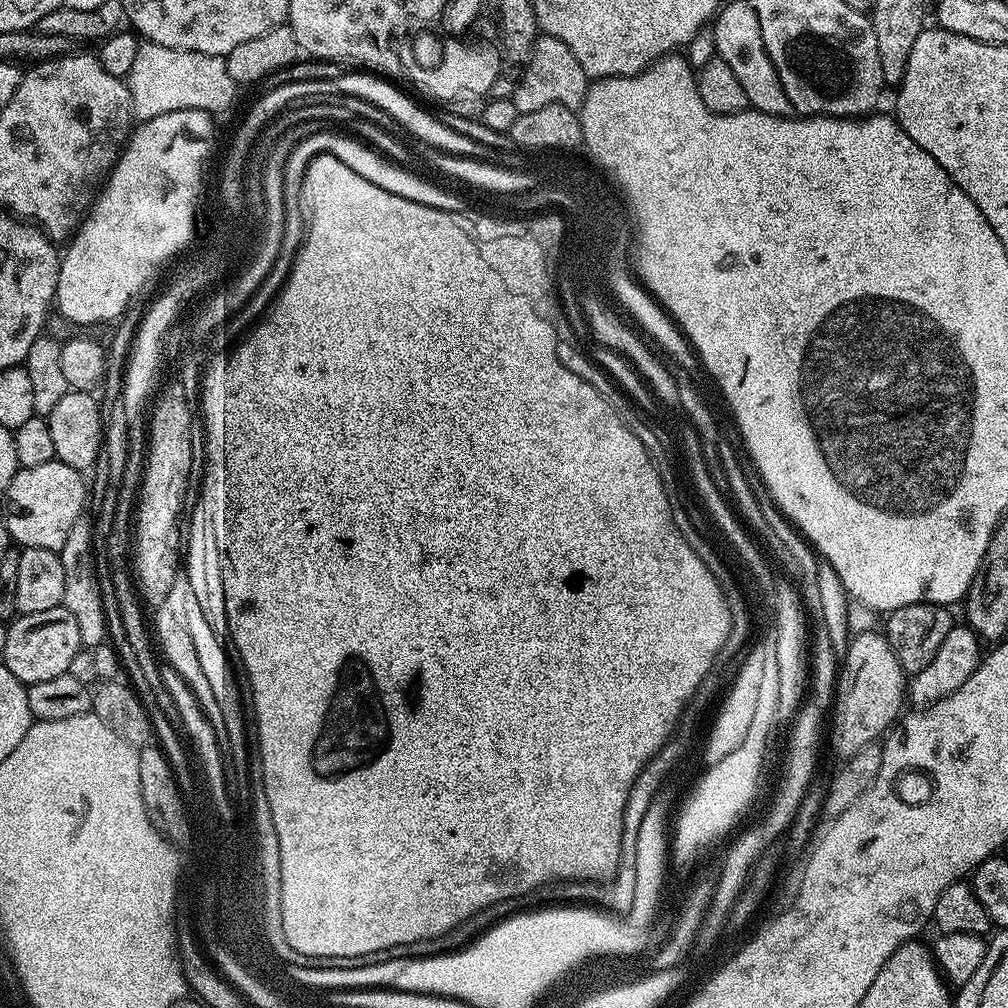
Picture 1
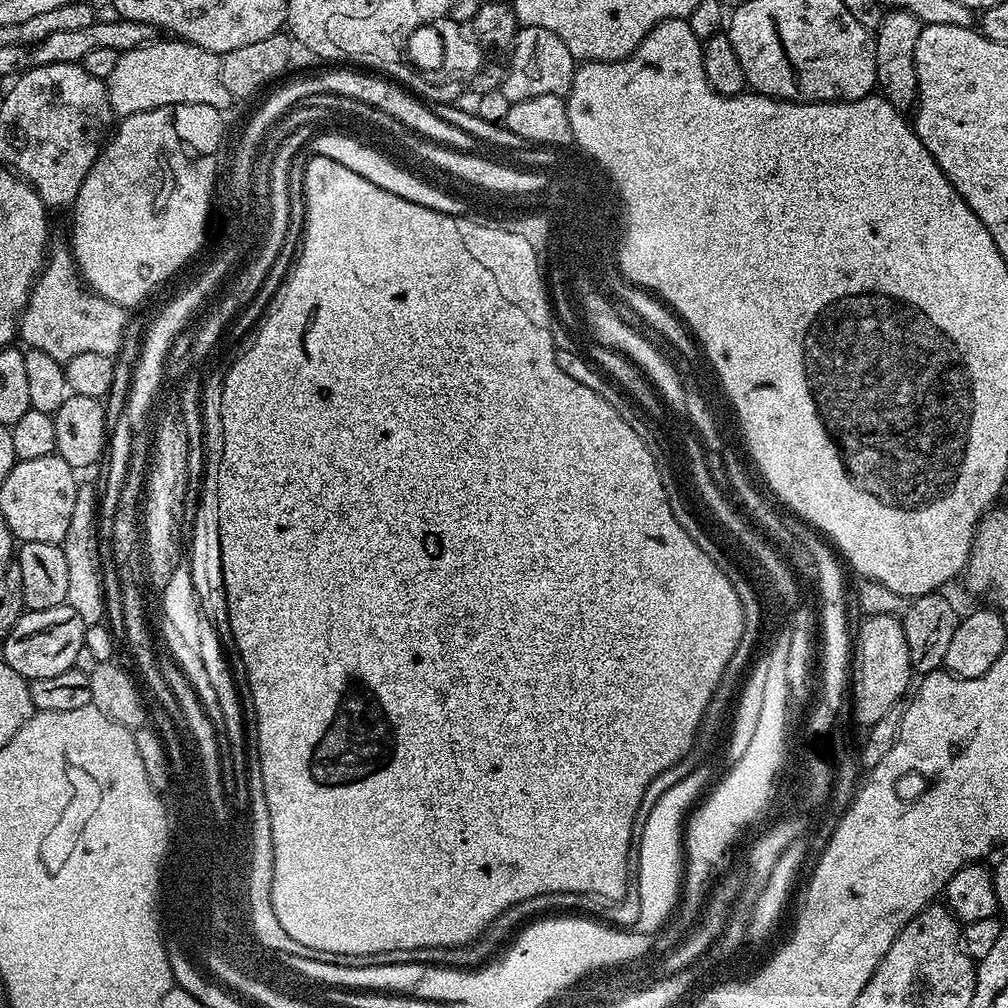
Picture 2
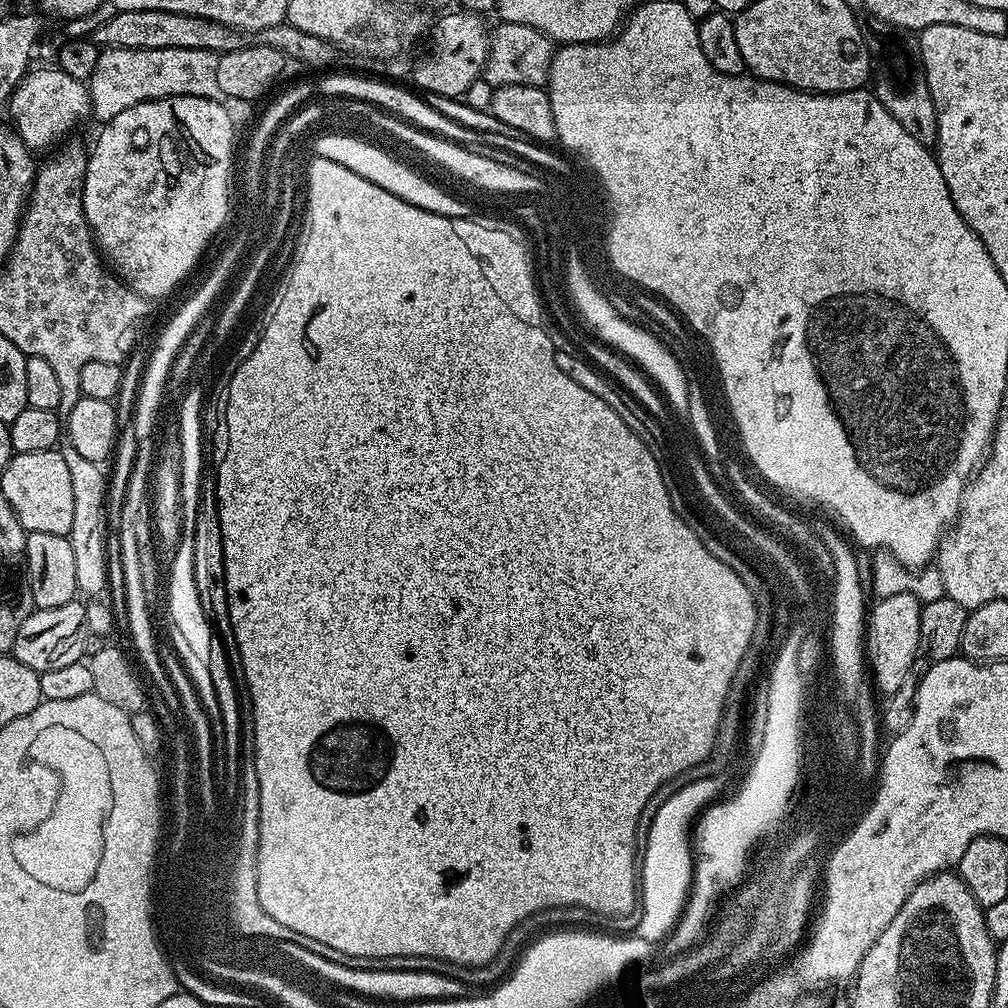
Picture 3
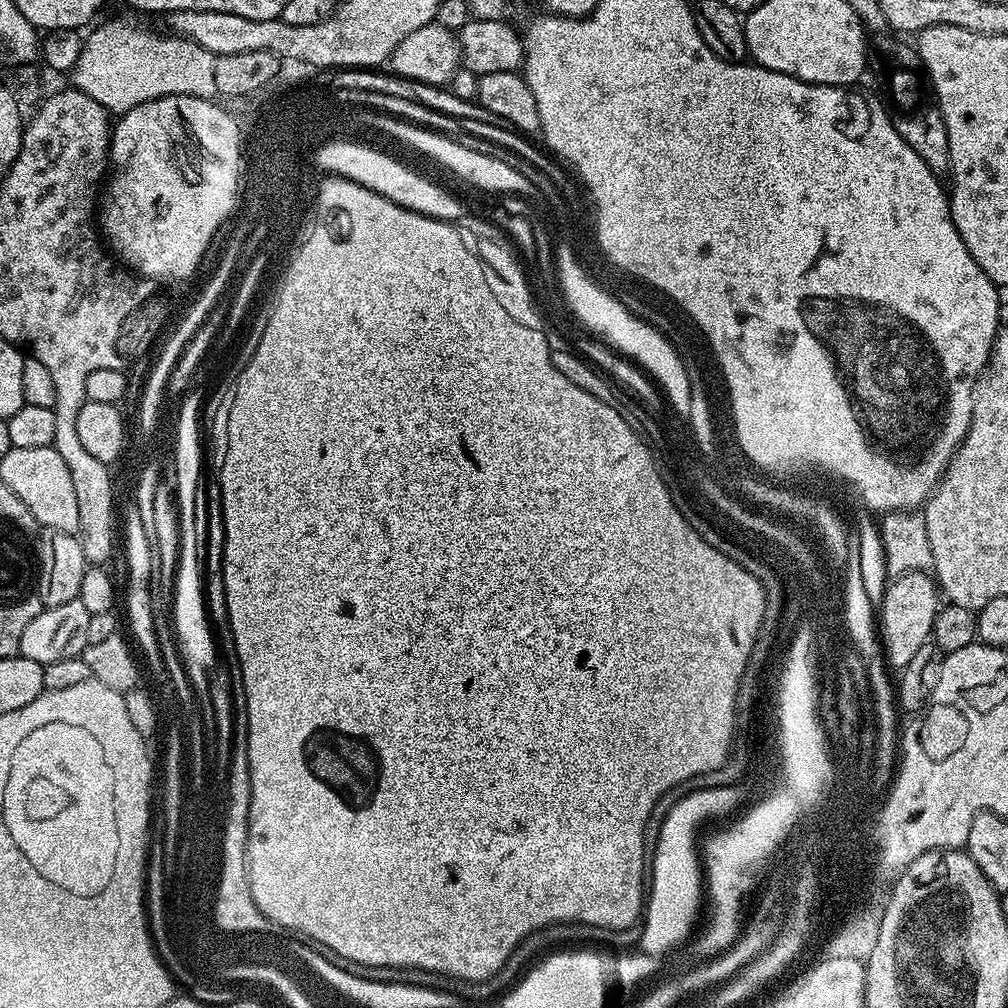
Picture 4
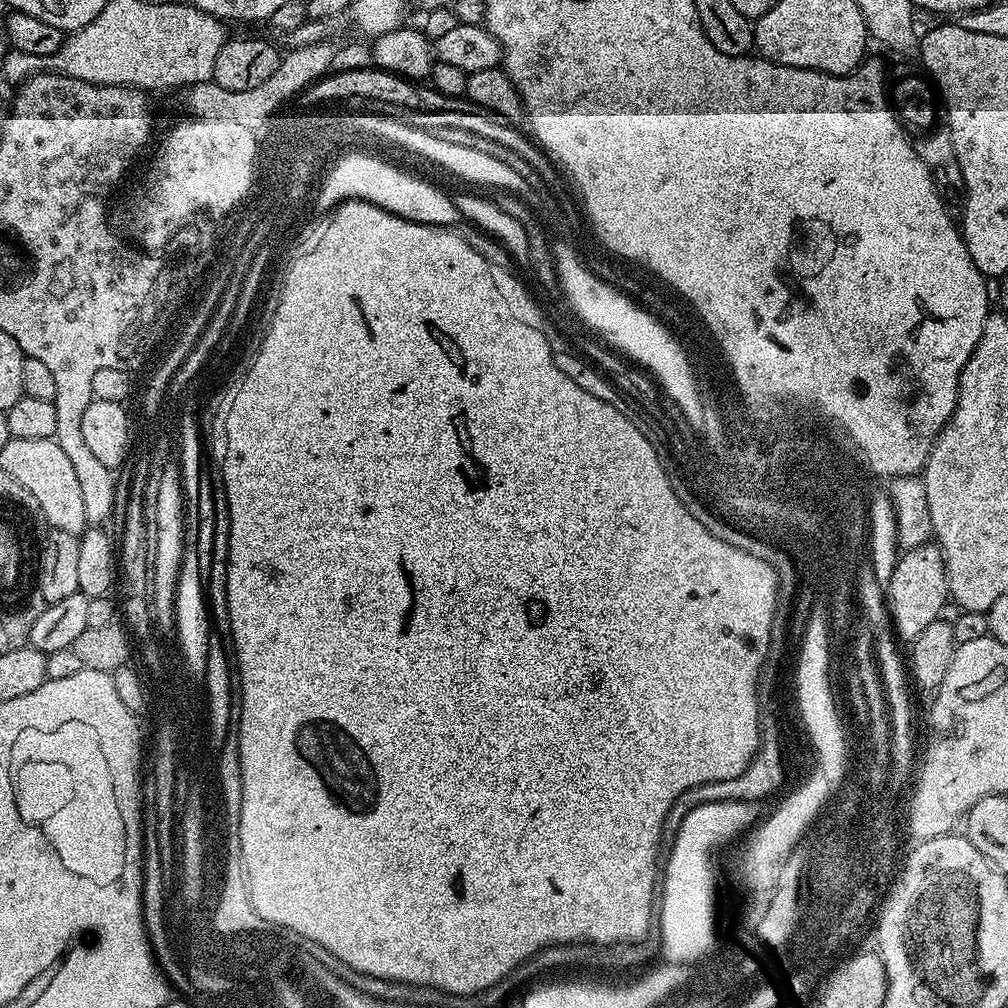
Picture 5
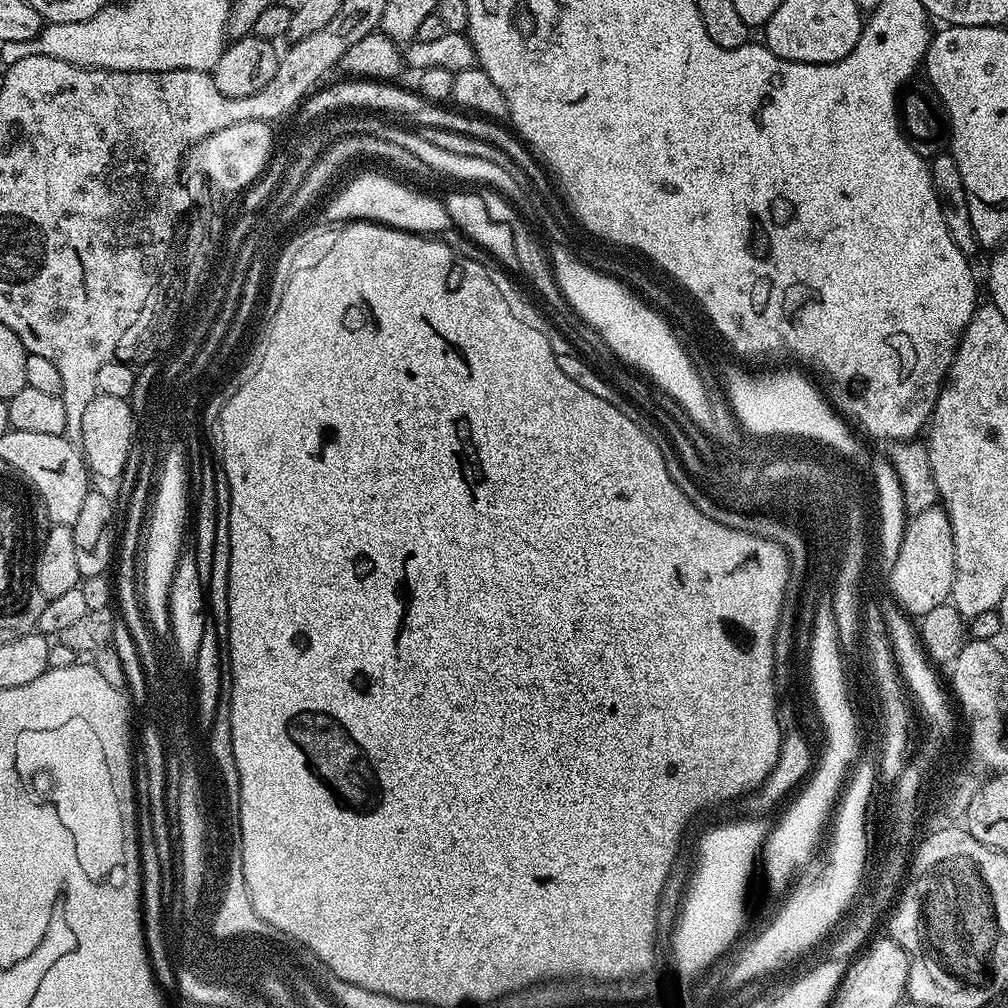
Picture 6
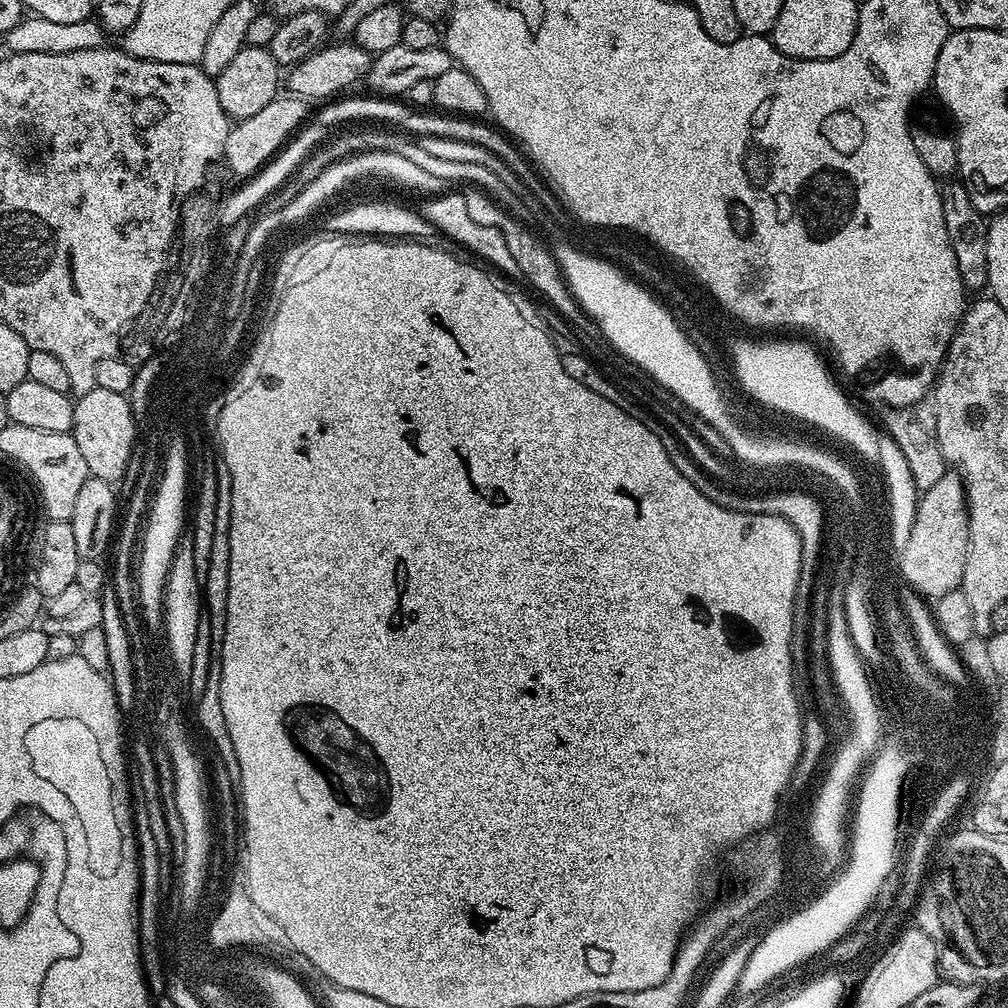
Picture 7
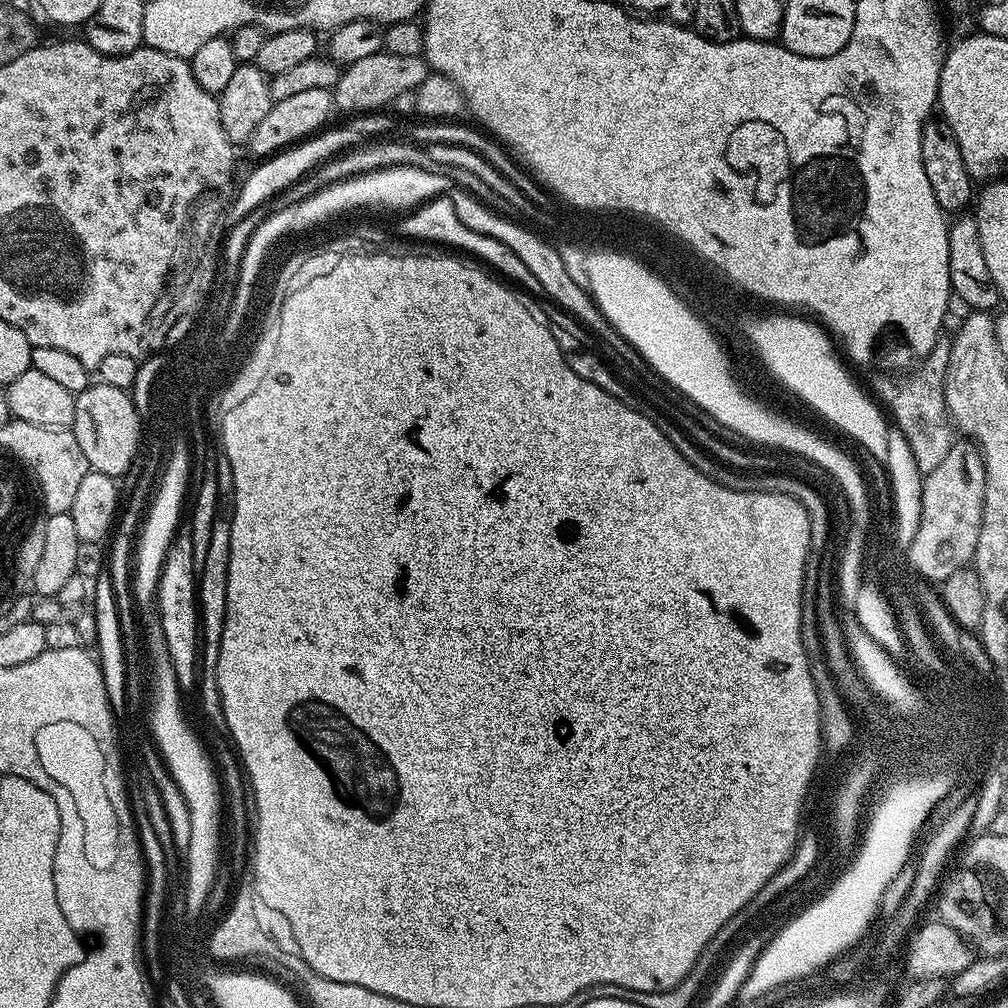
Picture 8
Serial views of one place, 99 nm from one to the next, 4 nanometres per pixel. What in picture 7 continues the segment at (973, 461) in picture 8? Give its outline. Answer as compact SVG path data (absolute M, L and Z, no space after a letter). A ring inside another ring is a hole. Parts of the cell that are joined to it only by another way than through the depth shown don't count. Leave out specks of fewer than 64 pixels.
M946 470L930 490L919 493L910 538L906 538L906 548L898 559L898 567L914 591L935 598L959 589L967 549L968 494L963 479L955 471Z

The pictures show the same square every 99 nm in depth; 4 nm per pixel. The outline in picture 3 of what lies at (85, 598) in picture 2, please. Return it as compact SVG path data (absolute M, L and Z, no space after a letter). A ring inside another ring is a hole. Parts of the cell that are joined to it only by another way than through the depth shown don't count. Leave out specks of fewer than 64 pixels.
M72 447L63 449L66 466L70 469L70 486L74 490L74 526L68 531L70 546L74 546L74 574L78 578L77 593L84 598L96 598L109 587L108 566L108 502L109 481L101 465L82 458Z

